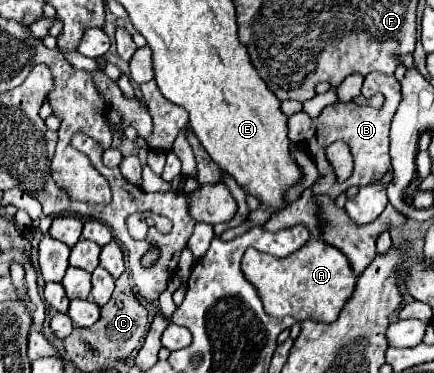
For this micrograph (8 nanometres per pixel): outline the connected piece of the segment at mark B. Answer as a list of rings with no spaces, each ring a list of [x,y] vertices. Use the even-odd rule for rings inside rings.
[[[368,74],[366,80],[364,80],[364,88],[362,88],[362,94],[366,98],[372,98],[374,94],[382,94],[384,96],[384,104],[382,108],[368,108],[368,106],[358,106],[358,104],[340,104],[342,108],[336,108],[336,106],[328,106],[320,112],[318,118],[312,118],[312,128],[314,128],[314,136],[310,142],[306,142],[308,146],[308,152],[310,156],[314,158],[316,166],[318,166],[318,172],[324,176],[320,180],[320,184],[314,184],[312,186],[312,192],[318,196],[318,194],[324,194],[332,200],[338,198],[338,194],[346,192],[346,188],[350,186],[366,186],[366,184],[374,184],[374,182],[380,182],[380,184],[388,184],[392,182],[394,178],[394,172],[392,172],[392,160],[390,160],[390,142],[388,142],[388,130],[390,130],[390,124],[392,124],[392,118],[400,106],[400,100],[402,100],[402,92],[400,92],[400,84],[394,76],[384,76],[384,74]],[[336,140],[344,140],[348,142],[350,150],[352,150],[352,156],[354,156],[354,172],[352,176],[346,180],[346,182],[338,182],[336,176],[332,170],[332,164],[328,162],[326,158],[326,148],[336,142]]]

